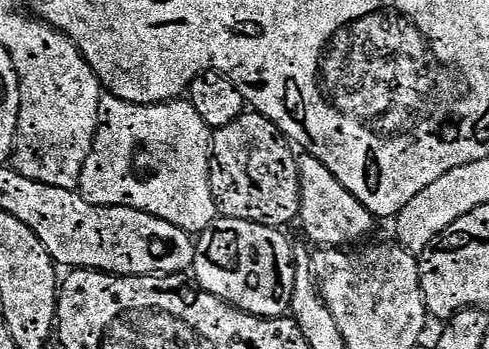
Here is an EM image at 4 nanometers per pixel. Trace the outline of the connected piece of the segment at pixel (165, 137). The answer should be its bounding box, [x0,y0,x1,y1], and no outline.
[92,100,215,231]

